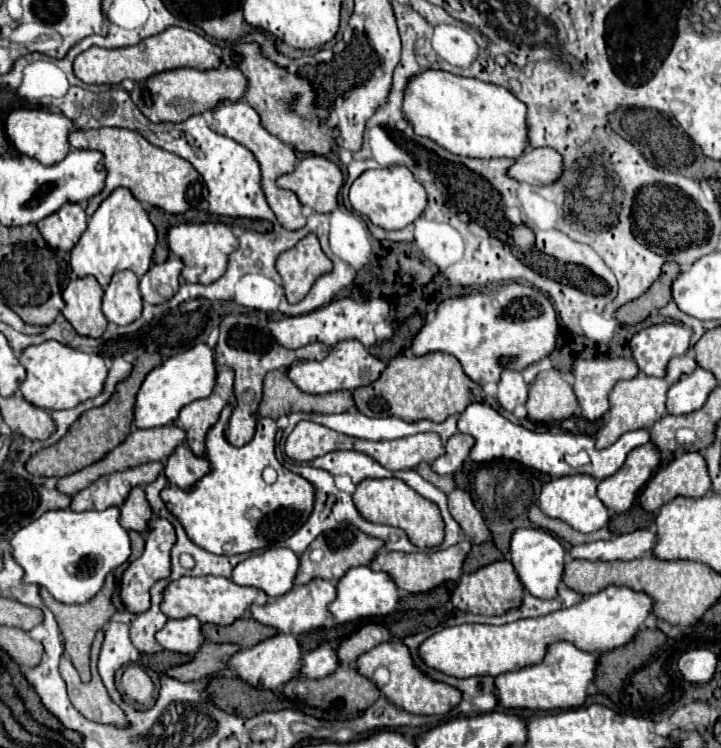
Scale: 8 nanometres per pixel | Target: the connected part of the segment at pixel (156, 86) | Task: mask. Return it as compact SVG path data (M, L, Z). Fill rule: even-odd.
M176 68L168 72L160 72L146 82L138 82L134 90L130 92L132 102L140 112L152 120L152 122L180 122L188 120L188 116L204 114L208 110L214 110L220 102L230 100L238 102L244 98L244 92L248 88L246 76L238 68L216 68L216 70L194 70L194 68Z

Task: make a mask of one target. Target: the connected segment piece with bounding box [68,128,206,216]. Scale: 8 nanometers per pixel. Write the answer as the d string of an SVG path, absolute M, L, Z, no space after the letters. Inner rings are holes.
M98 128L98 130L74 130L68 136L68 142L72 148L78 150L98 150L102 152L104 160L100 164L100 170L106 172L106 184L104 190L96 196L92 196L86 204L86 214L92 216L98 204L118 186L128 188L136 200L148 202L156 208L162 208L170 214L182 214L190 206L196 208L204 198L206 190L200 180L200 174L194 170L190 162L184 158L170 154L154 144L150 144L144 136L138 132L126 130L126 128Z

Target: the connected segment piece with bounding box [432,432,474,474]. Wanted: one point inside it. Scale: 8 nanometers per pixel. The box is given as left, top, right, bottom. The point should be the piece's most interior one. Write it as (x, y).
(458, 448)

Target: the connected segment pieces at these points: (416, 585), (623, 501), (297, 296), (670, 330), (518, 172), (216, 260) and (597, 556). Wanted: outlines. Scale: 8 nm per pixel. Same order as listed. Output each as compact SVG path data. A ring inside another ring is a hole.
M464 540L456 546L450 546L446 550L436 550L436 552L418 552L418 554L404 554L404 552L378 552L378 556L370 562L370 568L374 570L382 570L382 572L388 572L396 586L406 590L406 592L428 592L436 586L440 586L442 582L448 582L448 580L460 580L462 576L462 564L466 560L466 556L470 554L472 550L472 542L470 540Z
M654 442L634 448L614 476L598 482L598 498L612 512L630 510L638 492L656 474L658 466L660 450Z
M308 234L294 248L278 256L276 270L282 276L286 300L290 304L296 304L308 294L316 278L332 270L332 262L322 252L318 238L314 234Z
M656 324L636 332L630 340L638 368L648 376L664 376L670 358L686 354L692 330L682 324Z
M534 148L516 160L508 174L526 184L554 184L564 174L562 156L554 148Z
M206 222L206 224L178 224L168 230L168 248L174 252L182 262L182 278L186 282L198 282L198 284L212 284L226 272L228 254L238 248L238 240L232 234L232 230L226 224Z
M636 530L630 534L616 536L614 540L600 540L574 546L568 554L570 558L584 558L584 560L636 560L652 552L656 542L658 542L656 532Z

